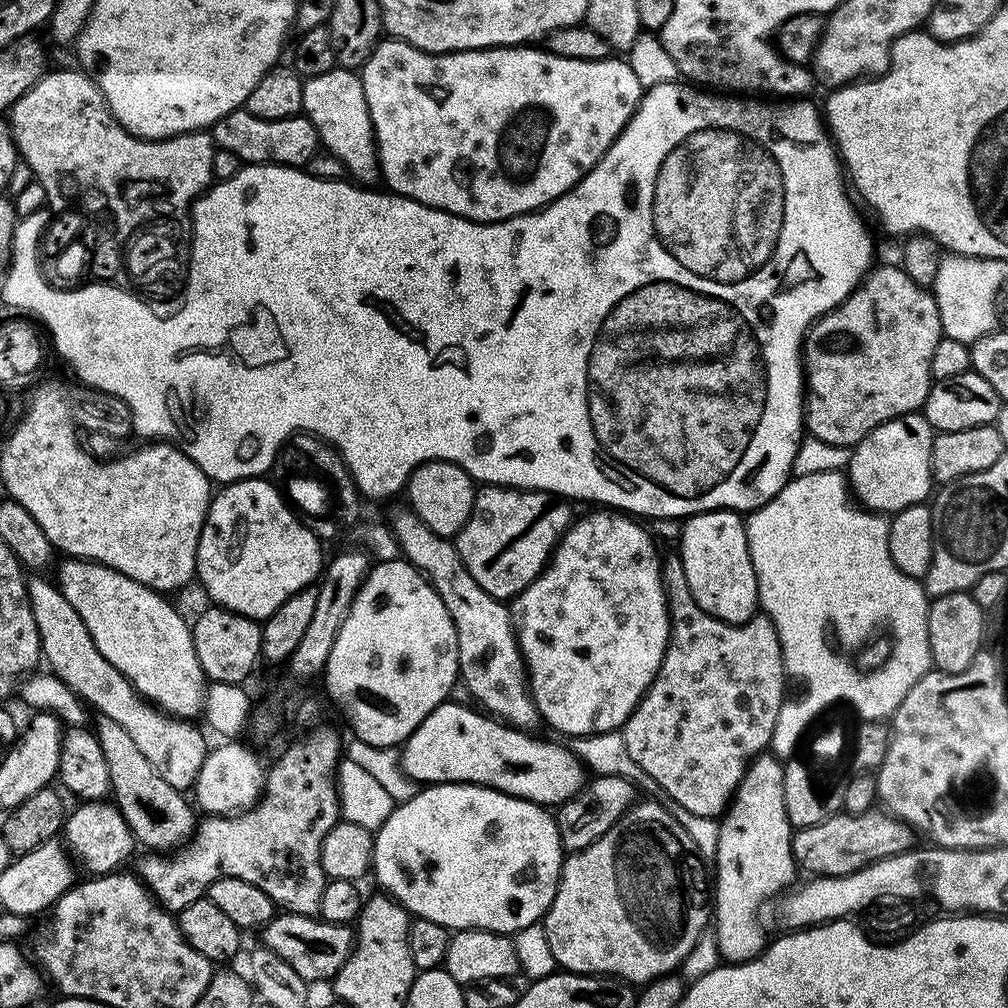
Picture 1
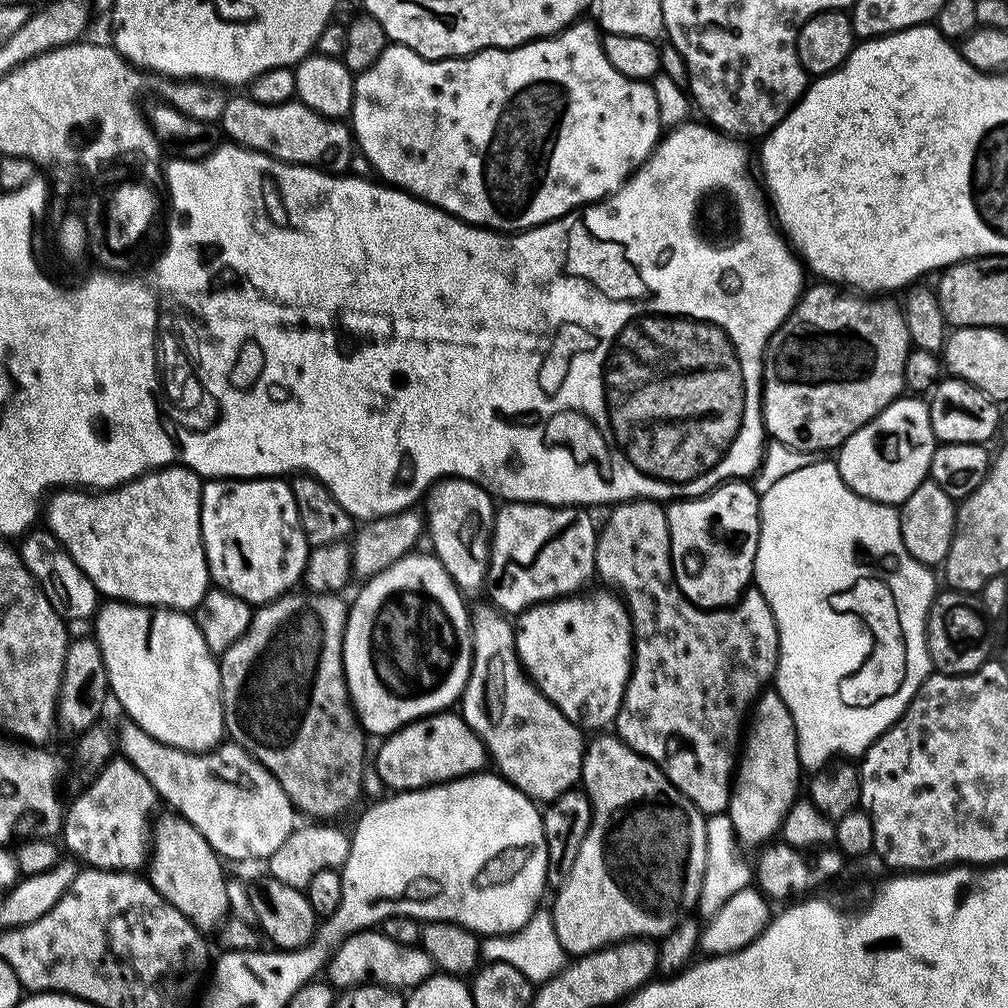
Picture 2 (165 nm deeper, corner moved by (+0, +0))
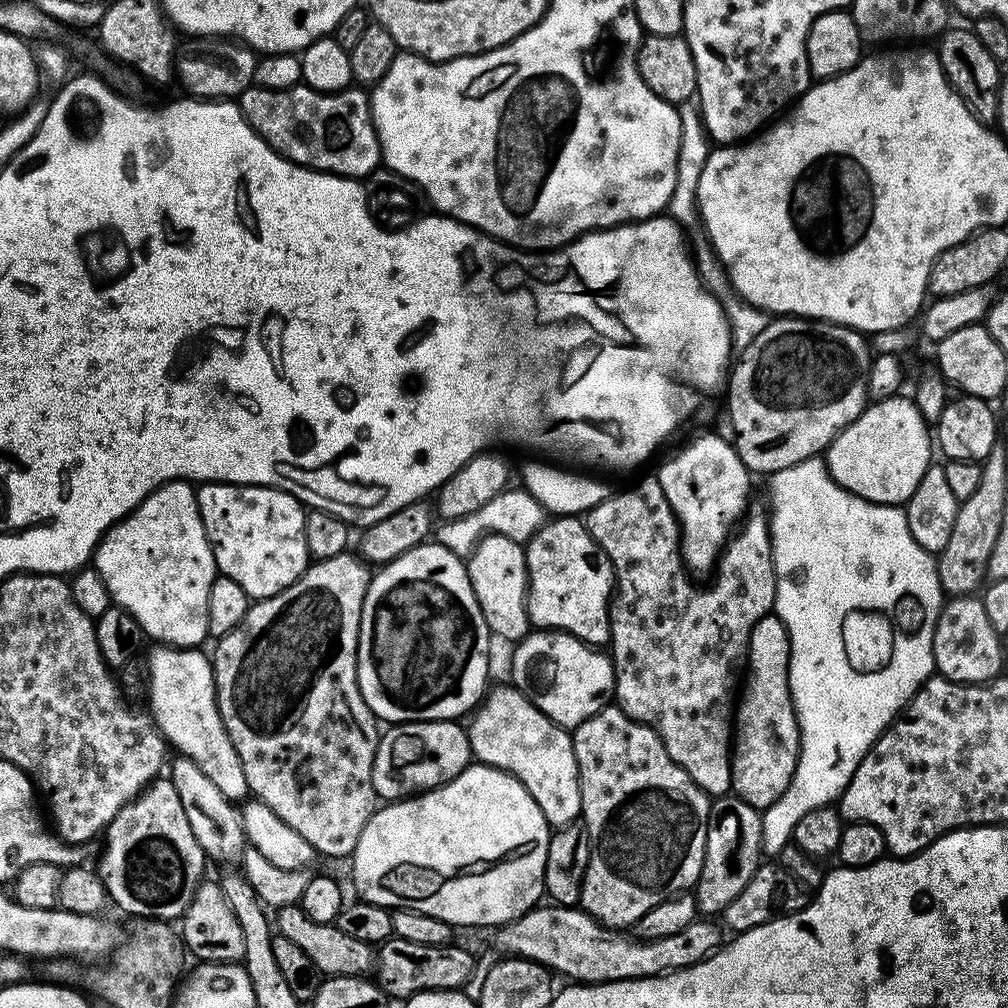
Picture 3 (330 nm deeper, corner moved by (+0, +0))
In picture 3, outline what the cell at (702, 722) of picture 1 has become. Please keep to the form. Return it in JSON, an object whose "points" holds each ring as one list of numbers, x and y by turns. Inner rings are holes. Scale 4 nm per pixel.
{"points":[[648,474,645,480,638,481,633,488,628,488,625,492,613,491,605,500,595,504,586,513,589,534,594,538,594,542,598,542,598,546,602,546,606,558,612,563,614,595,610,601,608,617,612,631,610,655,616,671,615,703,627,716,634,718,639,724,653,728,662,738,662,742,666,746,666,754,670,754,670,758,674,758,674,762,678,762,678,766,682,766,682,770,686,770,686,774,690,774,692,781,712,798,727,796,732,792,730,745,734,740,734,701,737,699,738,685,741,683,742,673,748,662,750,634,756,623,773,611,776,602,776,571,772,557,770,516,765,505,763,508,762,505,755,504,753,503,747,509,742,523,735,529,734,535,729,539,724,551,721,552,714,569,716,585,713,588,695,588,692,585,693,577,684,567,684,555,680,552,680,523,676,521,676,515,670,502,666,502,666,494,662,494,662,486,656,481,655,475]]}

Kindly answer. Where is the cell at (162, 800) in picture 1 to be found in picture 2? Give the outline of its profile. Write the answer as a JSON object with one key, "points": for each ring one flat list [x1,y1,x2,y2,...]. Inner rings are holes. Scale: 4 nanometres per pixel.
{"points":[[170,814,155,821,150,828,150,859,146,865,147,879,197,930,215,933,229,915,221,857,211,848,191,822,179,814]]}

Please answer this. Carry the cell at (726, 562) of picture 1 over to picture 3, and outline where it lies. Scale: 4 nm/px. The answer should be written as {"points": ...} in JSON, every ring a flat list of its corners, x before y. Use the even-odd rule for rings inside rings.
{"points":[[710,430,705,436,694,437,677,456,662,461,654,475,680,523,684,567,692,574,711,573,749,507,748,487,753,477,748,468,740,461,735,447]]}

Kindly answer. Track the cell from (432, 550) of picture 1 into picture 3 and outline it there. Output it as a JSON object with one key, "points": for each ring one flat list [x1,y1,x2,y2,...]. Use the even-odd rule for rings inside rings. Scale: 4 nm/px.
{"points":[[489,687,482,703,475,709,471,717,472,725,469,723,466,728,472,755,479,763,490,768,501,768,518,782,522,782,530,798,538,802,538,810,542,810,549,826,553,829,565,828,570,822,581,819,582,810,578,762,574,758,574,746,569,729,559,728,554,721,546,718,546,714,542,714,542,710,538,710,530,703,516,687,507,687]]}

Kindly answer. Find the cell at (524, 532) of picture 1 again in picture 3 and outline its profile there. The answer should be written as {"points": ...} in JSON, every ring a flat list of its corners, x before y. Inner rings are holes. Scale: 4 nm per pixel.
{"points":[[572,514,544,522,527,540,528,623,536,630,565,632,583,644,604,646,612,639,608,610,614,595,612,563,594,542,587,523]]}

